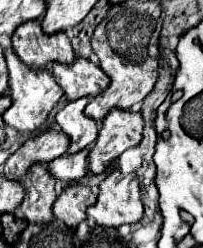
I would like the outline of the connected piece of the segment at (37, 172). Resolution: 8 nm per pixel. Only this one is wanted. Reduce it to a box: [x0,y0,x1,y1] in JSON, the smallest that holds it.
[20,164,58,224]

